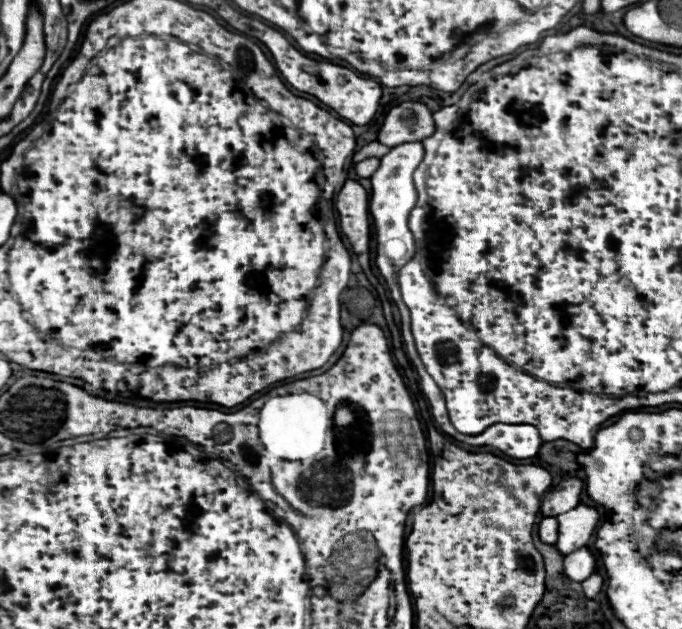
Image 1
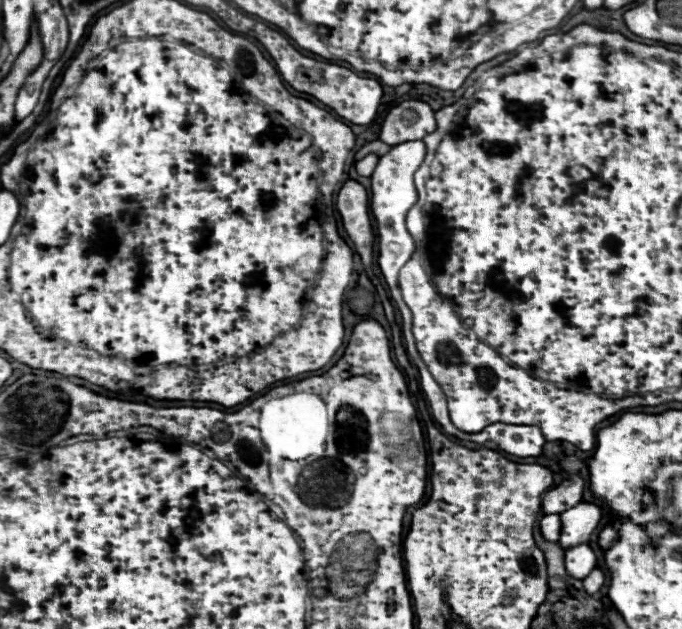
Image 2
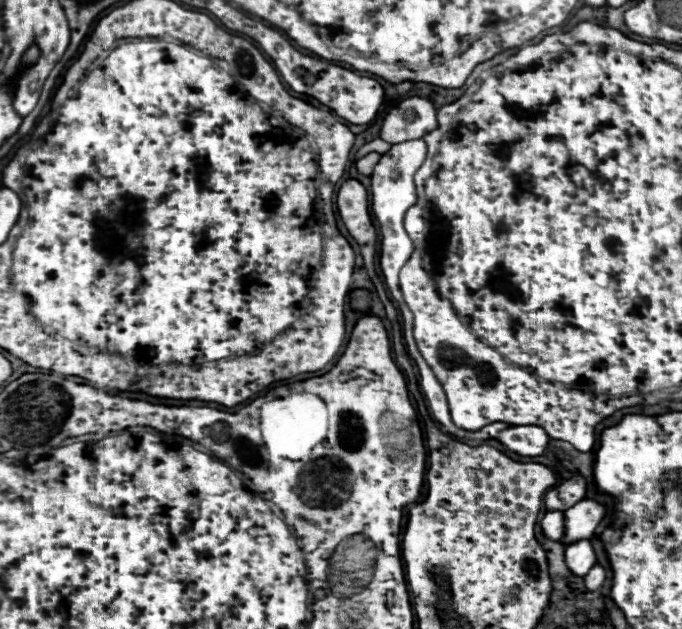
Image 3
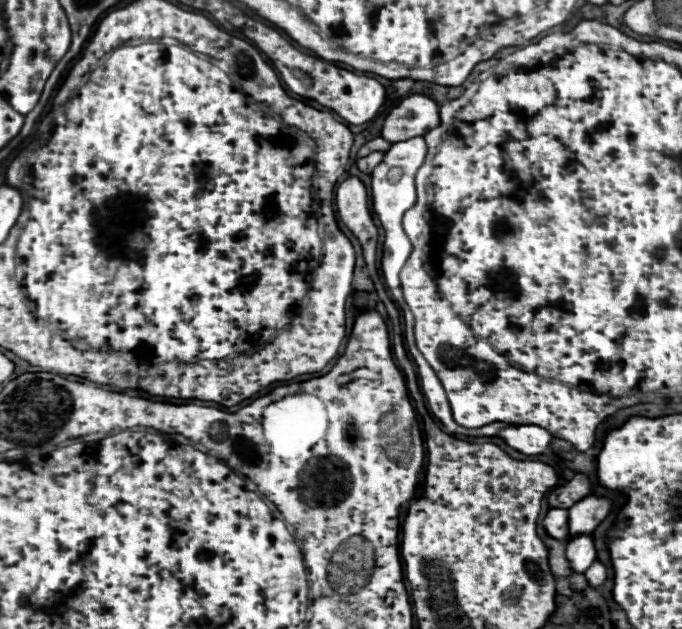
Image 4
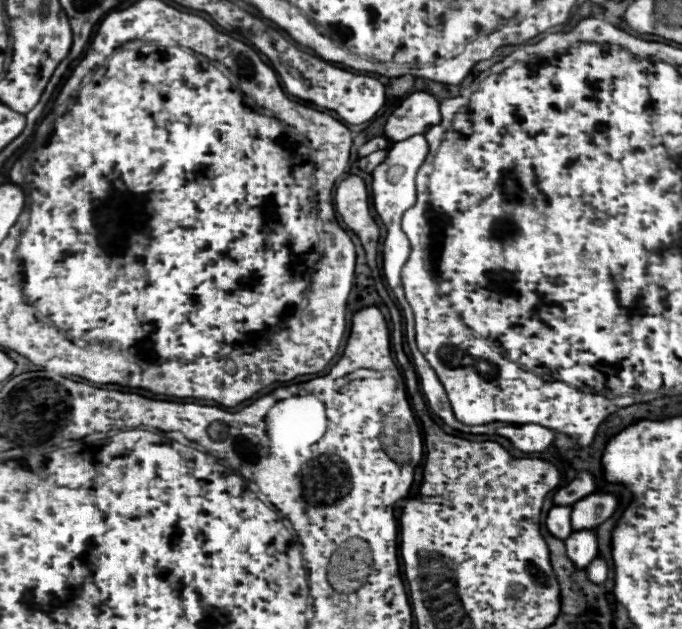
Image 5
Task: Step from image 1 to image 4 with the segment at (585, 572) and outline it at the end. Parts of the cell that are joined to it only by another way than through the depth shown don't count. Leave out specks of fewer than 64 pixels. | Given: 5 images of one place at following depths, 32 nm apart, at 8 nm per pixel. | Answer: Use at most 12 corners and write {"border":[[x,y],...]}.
{"border":[[592,534],[566,540],[566,558],[576,572],[596,560]]}

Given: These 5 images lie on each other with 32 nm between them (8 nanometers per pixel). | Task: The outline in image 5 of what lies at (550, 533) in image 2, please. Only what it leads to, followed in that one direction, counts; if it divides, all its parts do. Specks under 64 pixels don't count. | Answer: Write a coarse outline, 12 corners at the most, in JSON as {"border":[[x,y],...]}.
{"border":[[552,508],[546,528],[566,540],[572,532],[570,508]]}

